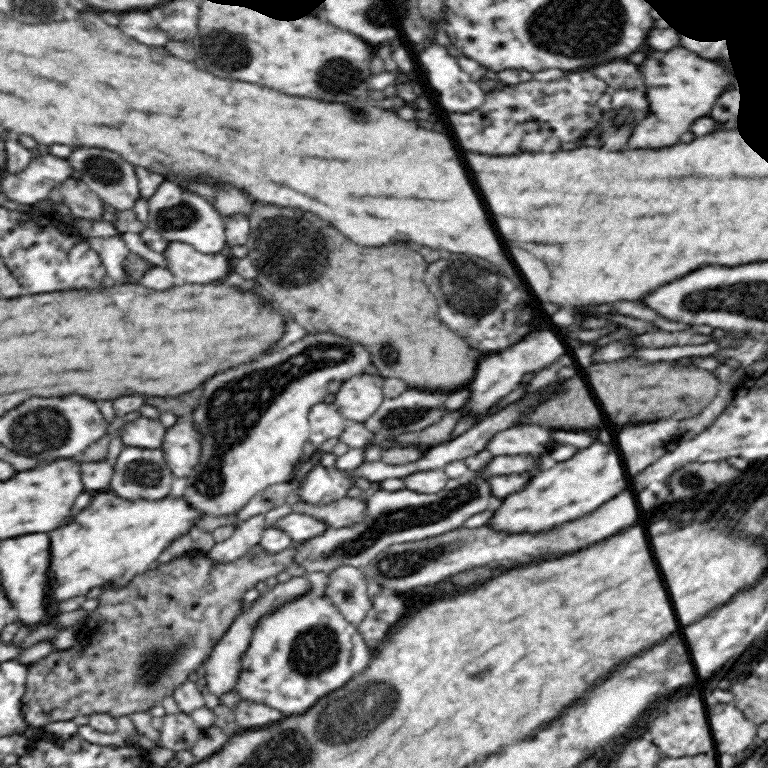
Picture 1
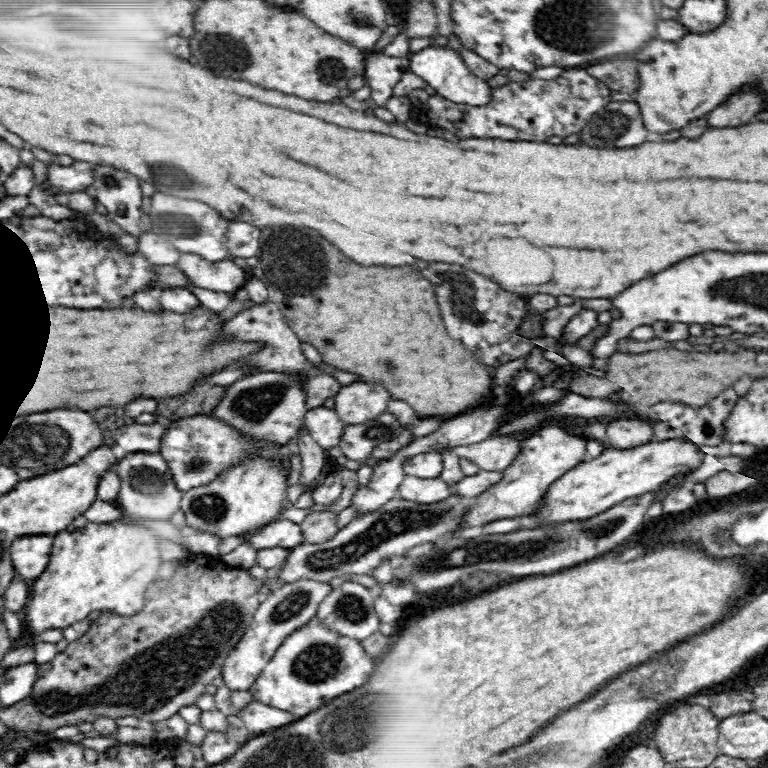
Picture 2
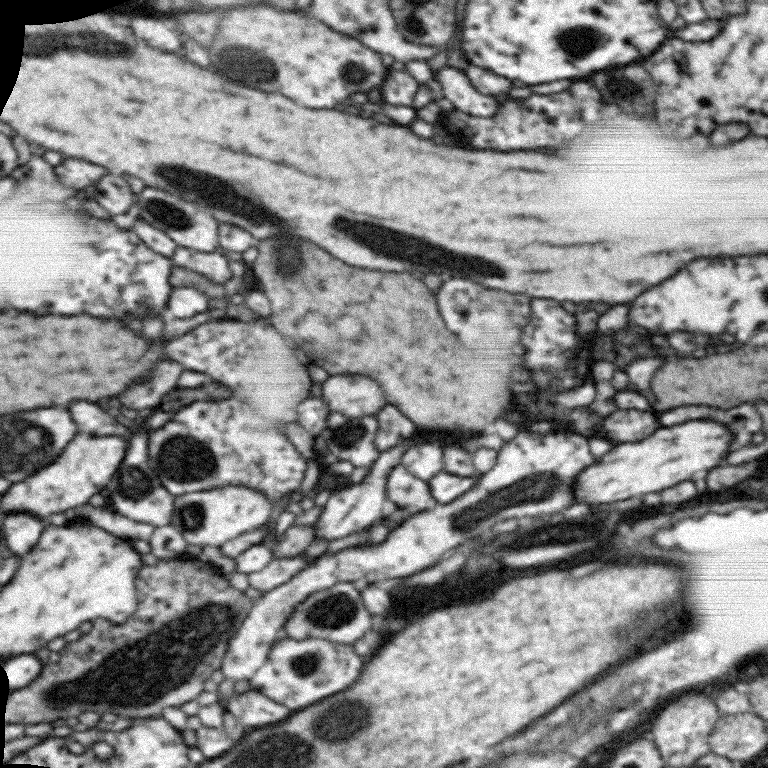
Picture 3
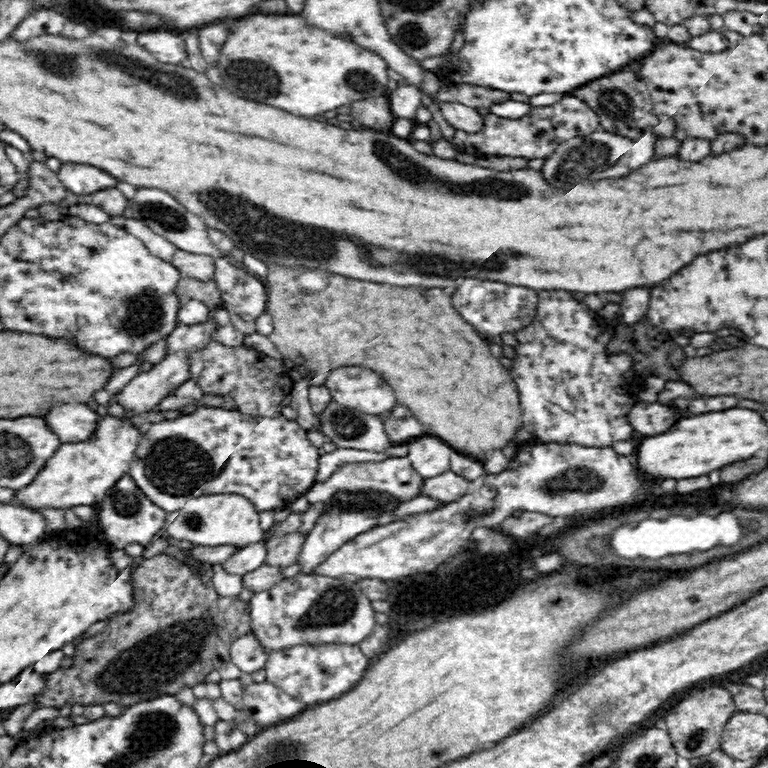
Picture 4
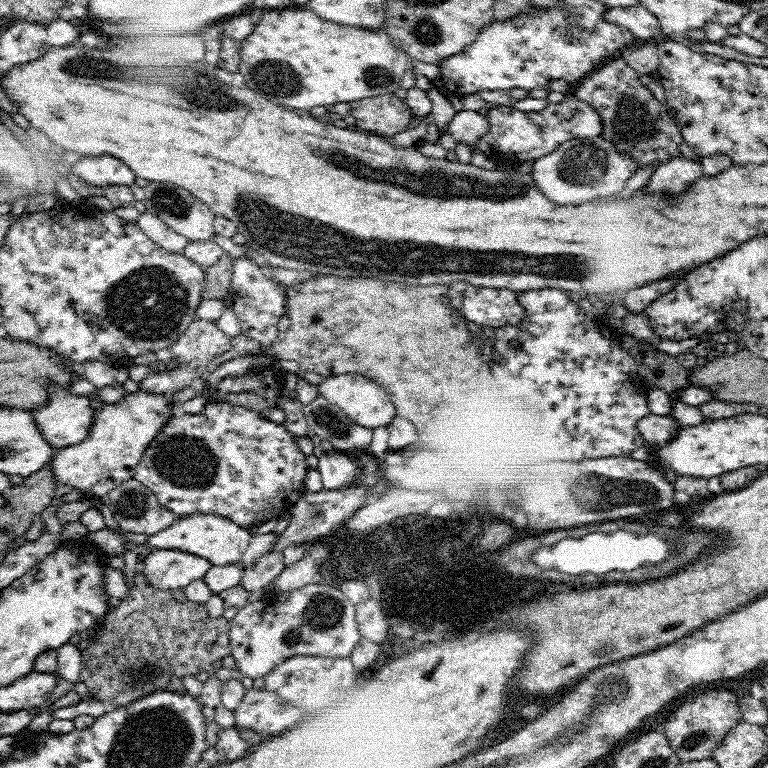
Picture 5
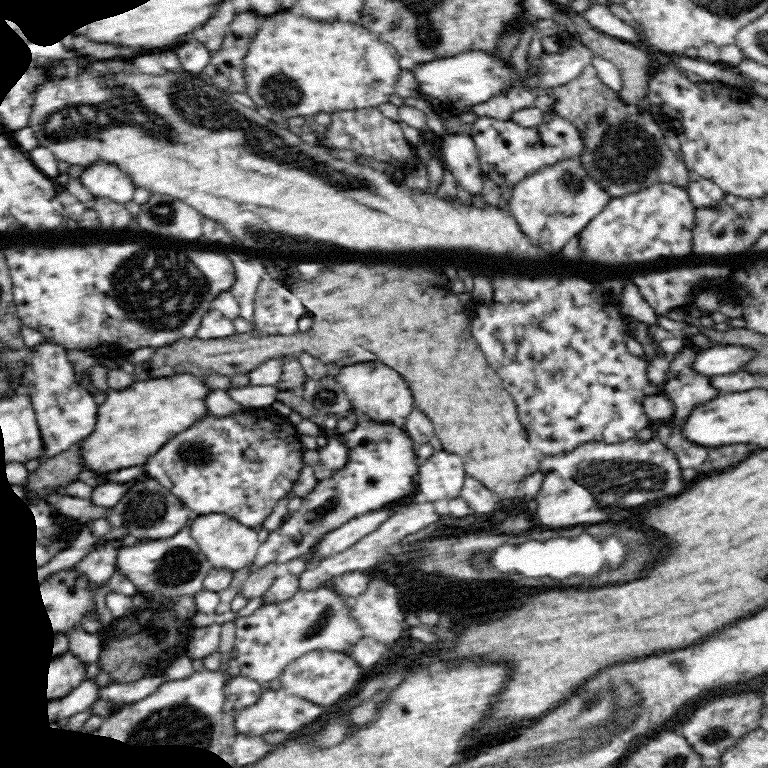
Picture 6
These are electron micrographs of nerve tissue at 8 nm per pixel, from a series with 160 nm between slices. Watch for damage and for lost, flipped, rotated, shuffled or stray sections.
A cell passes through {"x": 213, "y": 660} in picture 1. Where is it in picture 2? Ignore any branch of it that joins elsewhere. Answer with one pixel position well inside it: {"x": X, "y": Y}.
{"x": 285, "y": 609}

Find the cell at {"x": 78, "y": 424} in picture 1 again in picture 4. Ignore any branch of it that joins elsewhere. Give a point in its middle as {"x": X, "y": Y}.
{"x": 10, "y": 452}

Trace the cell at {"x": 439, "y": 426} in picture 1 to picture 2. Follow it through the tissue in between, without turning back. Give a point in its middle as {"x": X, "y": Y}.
{"x": 496, "y": 453}

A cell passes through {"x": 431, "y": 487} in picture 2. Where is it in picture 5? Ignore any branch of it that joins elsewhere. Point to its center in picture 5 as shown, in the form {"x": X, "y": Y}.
{"x": 338, "y": 470}

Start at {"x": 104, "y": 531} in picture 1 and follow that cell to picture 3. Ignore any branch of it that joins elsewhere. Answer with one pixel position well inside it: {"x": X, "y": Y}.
{"x": 78, "y": 573}

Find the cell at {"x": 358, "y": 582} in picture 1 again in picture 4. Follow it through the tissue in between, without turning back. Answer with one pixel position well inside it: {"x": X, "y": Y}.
{"x": 305, "y": 610}

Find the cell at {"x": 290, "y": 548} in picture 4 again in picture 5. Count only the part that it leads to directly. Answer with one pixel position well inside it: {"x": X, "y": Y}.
{"x": 264, "y": 571}

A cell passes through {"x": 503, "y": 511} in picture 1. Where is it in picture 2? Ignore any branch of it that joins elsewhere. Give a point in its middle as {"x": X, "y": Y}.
{"x": 591, "y": 486}

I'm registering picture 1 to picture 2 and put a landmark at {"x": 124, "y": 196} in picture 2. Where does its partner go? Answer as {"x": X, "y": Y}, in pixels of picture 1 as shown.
{"x": 120, "y": 189}

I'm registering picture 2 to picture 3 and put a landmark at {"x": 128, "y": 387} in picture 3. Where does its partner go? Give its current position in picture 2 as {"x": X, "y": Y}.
{"x": 137, "y": 392}

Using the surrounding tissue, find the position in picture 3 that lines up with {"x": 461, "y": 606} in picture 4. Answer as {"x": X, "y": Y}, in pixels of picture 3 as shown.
{"x": 454, "y": 612}

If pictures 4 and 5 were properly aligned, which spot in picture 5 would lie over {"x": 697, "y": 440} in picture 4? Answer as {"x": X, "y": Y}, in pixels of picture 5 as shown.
{"x": 690, "y": 446}

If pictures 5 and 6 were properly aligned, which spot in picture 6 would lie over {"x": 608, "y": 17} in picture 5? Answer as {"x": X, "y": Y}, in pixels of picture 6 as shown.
{"x": 597, "y": 22}

